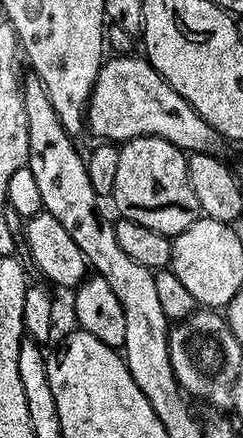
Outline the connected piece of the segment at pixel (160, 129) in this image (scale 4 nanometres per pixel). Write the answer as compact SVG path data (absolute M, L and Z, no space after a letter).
M113 54L102 63L99 74L95 78L93 93L89 96L87 109L87 128L94 132L97 138L105 142L124 142L140 136L154 136L171 142L186 154L202 152L218 155L221 147L227 144L204 118L193 109L185 99L172 88L164 78L150 66L149 61L137 54Z

